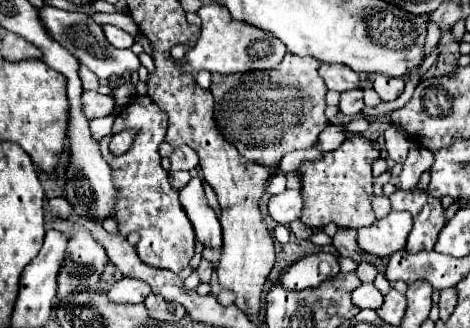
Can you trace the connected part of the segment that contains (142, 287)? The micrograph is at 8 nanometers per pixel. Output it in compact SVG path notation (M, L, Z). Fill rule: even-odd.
M123 278L119 282L115 282L109 290L107 296L113 302L125 302L125 304L139 304L147 298L147 294L151 292L149 284L145 284L143 280L137 278Z

